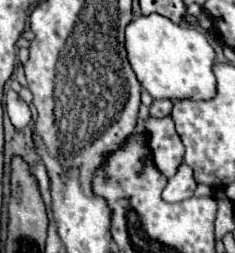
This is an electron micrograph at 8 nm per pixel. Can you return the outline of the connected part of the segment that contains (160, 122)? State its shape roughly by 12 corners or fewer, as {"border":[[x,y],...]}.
{"border":[[149,117],[155,167],[165,177],[183,163],[185,147],[171,117]]}

